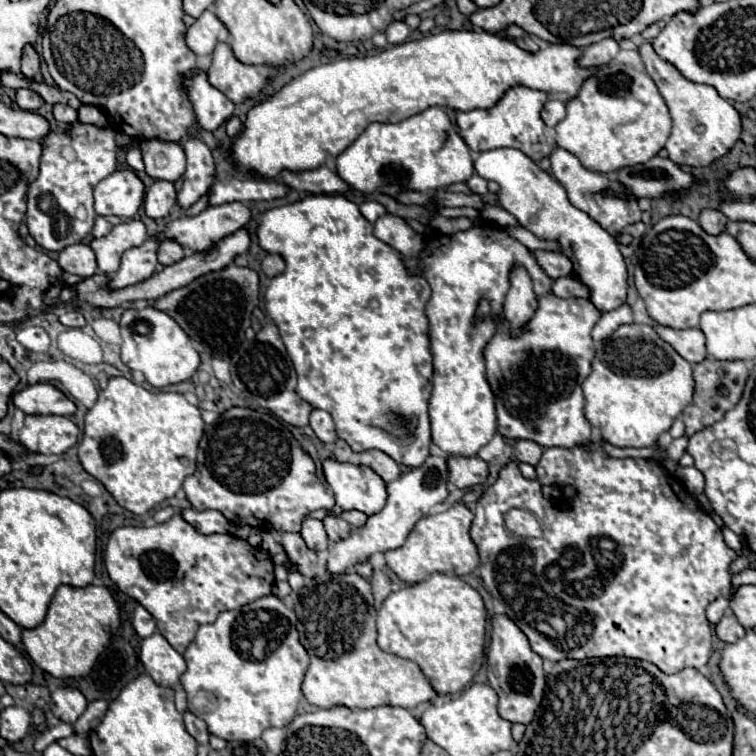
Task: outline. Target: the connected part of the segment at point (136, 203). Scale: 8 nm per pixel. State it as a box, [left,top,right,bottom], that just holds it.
[95,171,145,219]

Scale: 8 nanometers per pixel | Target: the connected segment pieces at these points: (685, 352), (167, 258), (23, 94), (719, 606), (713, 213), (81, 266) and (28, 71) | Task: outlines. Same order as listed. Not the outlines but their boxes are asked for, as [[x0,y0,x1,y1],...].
[[657,327,707,363],[157,241,185,267],[15,89,43,111],[707,597,729,625],[699,209,729,235],[57,243,97,277],[21,45,41,81]]

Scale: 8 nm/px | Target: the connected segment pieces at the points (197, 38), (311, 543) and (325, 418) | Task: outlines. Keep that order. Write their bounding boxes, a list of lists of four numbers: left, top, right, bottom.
[[187,11,229,57],[301,519,329,551],[309,409,337,443]]

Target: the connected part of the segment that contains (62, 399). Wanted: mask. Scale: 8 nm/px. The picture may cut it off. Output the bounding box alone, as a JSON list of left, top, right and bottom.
[13,383,77,415]

